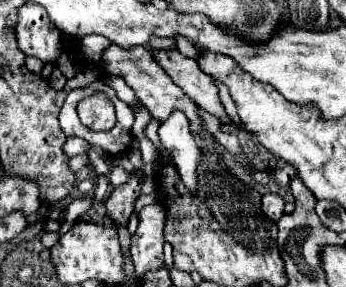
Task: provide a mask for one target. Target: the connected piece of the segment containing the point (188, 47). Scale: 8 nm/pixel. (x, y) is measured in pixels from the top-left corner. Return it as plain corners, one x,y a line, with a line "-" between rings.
177,36
175,38
177,42
177,48
178,50
187,57
195,58
198,55
198,50
195,48
195,46
186,38
182,36

